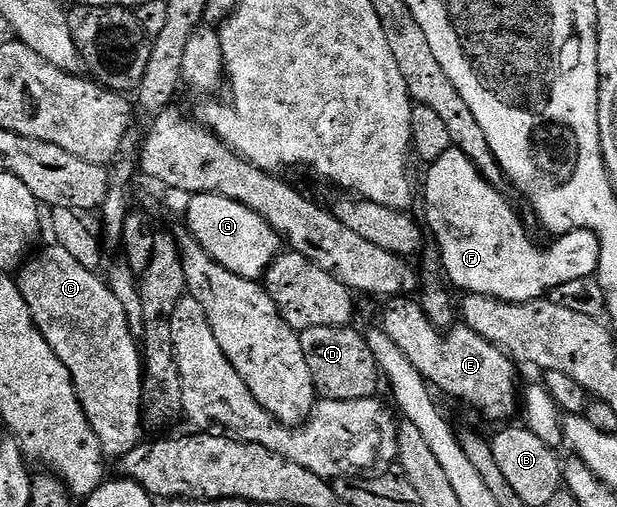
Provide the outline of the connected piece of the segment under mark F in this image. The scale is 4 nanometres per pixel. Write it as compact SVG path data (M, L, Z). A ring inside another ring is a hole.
M452 148L426 170L426 225L429 230L431 225L435 233L433 242L443 257L443 272L456 291L484 294L502 302L534 302L558 286L598 275L601 244L593 232L567 230L548 250L538 246L527 235L518 212L499 191L500 187L488 182L463 150Z

